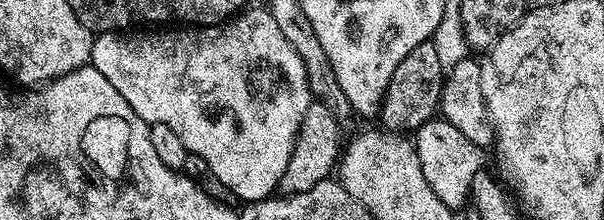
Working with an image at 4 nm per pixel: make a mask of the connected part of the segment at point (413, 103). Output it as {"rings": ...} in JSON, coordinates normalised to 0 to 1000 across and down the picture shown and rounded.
{"rings":[[[709,191],[677,227],[677,245],[664,264],[634,432],[634,468],[629,473],[624,514],[624,545],[634,559],[629,568],[649,609],[692,600],[697,568],[715,545],[727,509],[727,450],[735,350],[737,318],[730,300],[730,259],[724,245],[724,209],[719,191]]]}

